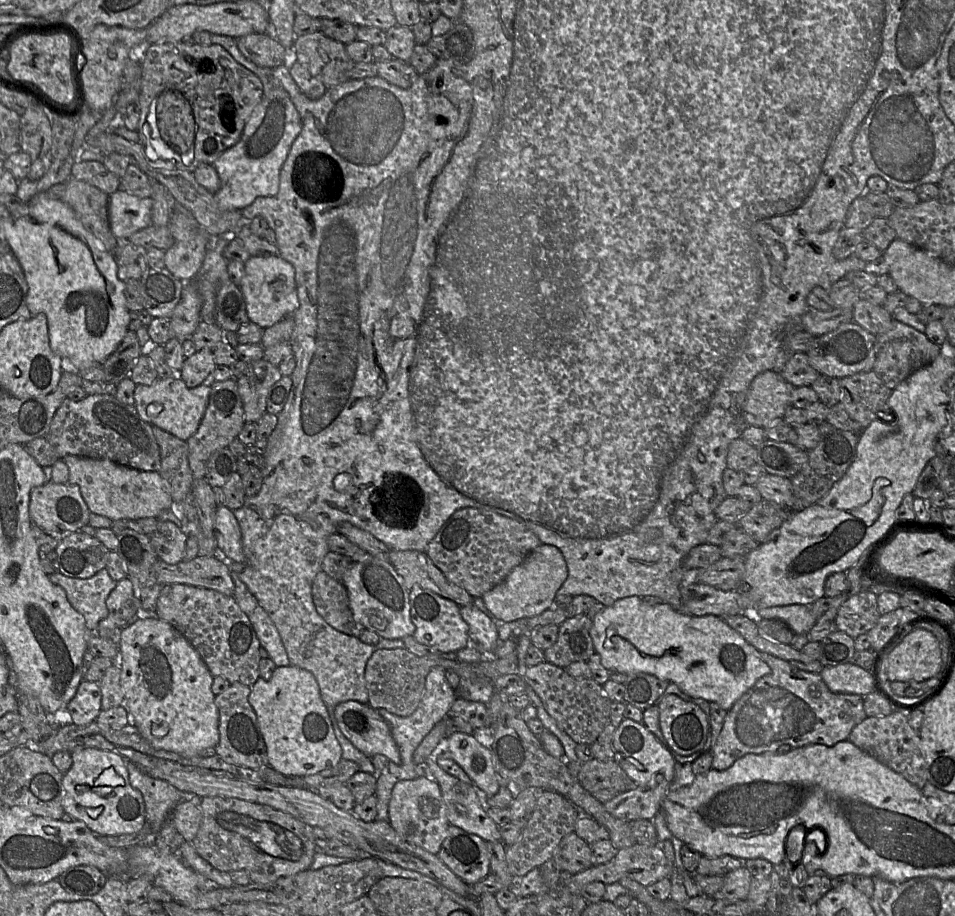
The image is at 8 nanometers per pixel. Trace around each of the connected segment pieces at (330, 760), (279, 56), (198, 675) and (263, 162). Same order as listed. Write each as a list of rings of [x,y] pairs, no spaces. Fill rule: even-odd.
[[[277,667],[269,680],[258,678],[251,686],[249,703],[267,747],[269,766],[285,776],[304,777],[333,768],[342,760],[342,748],[335,736],[327,707],[315,676],[300,667]]]
[[[251,33],[236,39],[243,56],[257,66],[278,67],[286,63],[286,50],[268,33]]]
[[[156,616],[139,617],[119,635],[119,667],[124,704],[131,723],[156,749],[175,752],[184,757],[206,755],[219,742],[219,712],[211,687],[214,676],[197,650],[169,623]]]
[[[283,88],[263,94],[247,120],[239,141],[213,163],[221,181],[219,190],[214,193],[218,207],[241,211],[257,197],[274,196],[278,192],[281,168],[301,128],[300,115]]]

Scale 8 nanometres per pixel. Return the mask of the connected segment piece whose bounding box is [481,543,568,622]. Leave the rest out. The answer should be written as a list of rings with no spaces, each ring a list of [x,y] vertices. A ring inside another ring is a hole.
[[[540,544],[507,577],[481,598],[485,607],[499,620],[512,622],[538,616],[553,607],[557,591],[568,577],[567,563],[560,550]]]

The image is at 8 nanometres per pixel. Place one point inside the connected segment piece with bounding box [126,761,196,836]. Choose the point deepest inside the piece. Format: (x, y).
(160, 797)

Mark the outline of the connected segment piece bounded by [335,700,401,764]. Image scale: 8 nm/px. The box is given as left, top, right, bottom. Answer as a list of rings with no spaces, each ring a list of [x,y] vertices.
[[[350,700],[336,706],[335,717],[343,735],[361,752],[369,757],[381,754],[395,764],[401,763],[390,726],[375,709]]]

